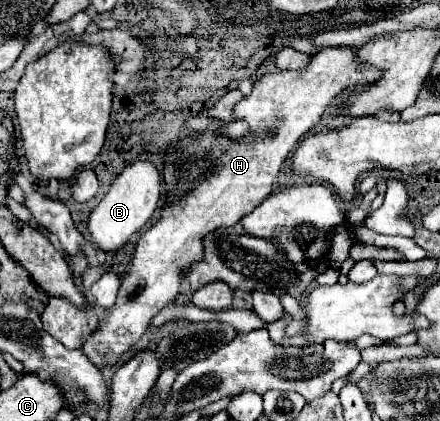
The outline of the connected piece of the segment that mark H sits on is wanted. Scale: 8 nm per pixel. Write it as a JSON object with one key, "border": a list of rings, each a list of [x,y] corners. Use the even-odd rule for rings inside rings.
{"border":[[[325,47],[313,55],[309,65],[301,71],[279,71],[261,77],[253,93],[235,105],[235,119],[245,119],[251,127],[251,135],[243,137],[239,143],[211,131],[193,133],[179,143],[187,157],[205,157],[213,161],[213,167],[209,177],[199,181],[187,195],[167,203],[161,211],[161,219],[137,241],[135,255],[121,279],[123,283],[115,305],[105,311],[99,327],[81,341],[81,351],[93,365],[99,369],[113,367],[119,357],[141,339],[153,315],[179,293],[183,281],[179,277],[181,271],[193,261],[203,259],[201,239],[213,229],[233,227],[271,193],[273,179],[297,141],[319,123],[319,117],[341,91],[359,83],[379,81],[377,77],[383,75],[383,69],[363,65],[355,57],[355,51],[355,47]],[[269,127],[275,129],[275,137],[267,137]]]}

